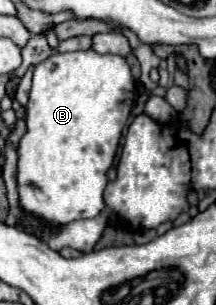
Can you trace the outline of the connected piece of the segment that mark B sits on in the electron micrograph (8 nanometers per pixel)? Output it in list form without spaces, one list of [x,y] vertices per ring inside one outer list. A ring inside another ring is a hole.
[[[53,52],[33,72],[33,88],[27,104],[27,134],[21,138],[17,154],[17,184],[21,208],[49,222],[73,222],[77,218],[95,218],[103,208],[103,190],[107,186],[107,170],[113,164],[121,130],[127,124],[131,106],[135,104],[135,80],[123,56],[85,52]],[[33,186],[47,198],[35,198]]]

